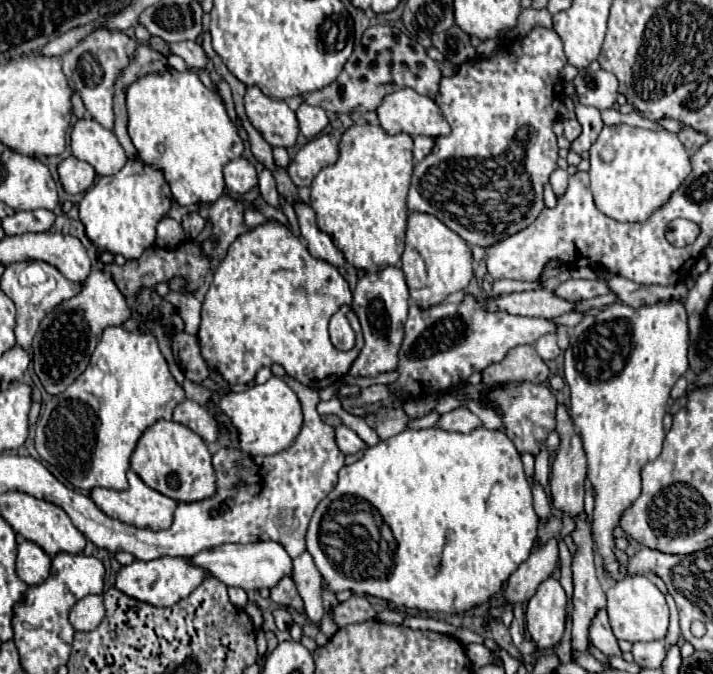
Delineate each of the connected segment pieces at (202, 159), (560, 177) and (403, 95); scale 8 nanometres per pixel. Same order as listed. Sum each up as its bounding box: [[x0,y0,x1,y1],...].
[[127,68,243,206],[551,168,569,196],[377,88,449,136]]

